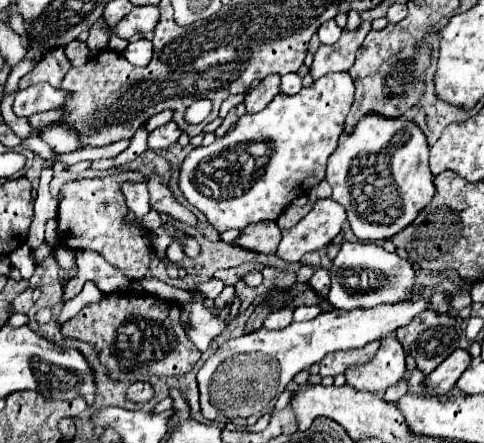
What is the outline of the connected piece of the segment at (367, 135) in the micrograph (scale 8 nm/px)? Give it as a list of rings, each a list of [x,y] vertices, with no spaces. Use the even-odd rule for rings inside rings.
[[[365,114],[351,134],[343,132],[339,136],[339,146],[327,160],[327,176],[325,180],[333,188],[333,200],[337,200],[347,210],[347,220],[355,236],[363,242],[387,240],[401,232],[407,224],[415,220],[421,208],[425,208],[433,194],[435,186],[429,170],[429,144],[425,134],[413,122],[403,118],[379,118],[379,114]]]

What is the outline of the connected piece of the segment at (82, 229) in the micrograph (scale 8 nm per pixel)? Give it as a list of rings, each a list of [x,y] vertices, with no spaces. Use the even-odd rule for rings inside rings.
[[[119,172],[105,178],[65,182],[61,186],[61,202],[57,210],[57,234],[63,248],[97,252],[129,280],[141,280],[147,274],[155,252],[149,230],[135,222],[127,222],[127,204],[121,194],[125,182],[145,182],[145,176],[141,172]]]

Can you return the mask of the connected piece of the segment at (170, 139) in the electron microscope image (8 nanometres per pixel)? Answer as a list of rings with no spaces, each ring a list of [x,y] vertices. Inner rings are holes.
[[[167,122],[159,128],[155,128],[153,132],[149,132],[149,138],[147,138],[147,146],[151,150],[159,150],[159,148],[167,148],[171,146],[173,142],[177,142],[181,130],[179,126],[175,126],[175,122]]]

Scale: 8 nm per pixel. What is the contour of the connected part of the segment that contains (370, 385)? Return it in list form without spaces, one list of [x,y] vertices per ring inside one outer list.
[[[391,334],[381,340],[381,348],[377,356],[367,366],[357,366],[353,370],[345,372],[347,384],[351,384],[357,390],[383,394],[387,388],[395,386],[405,378],[407,364],[405,364],[405,352],[403,346],[399,346],[399,340]]]

